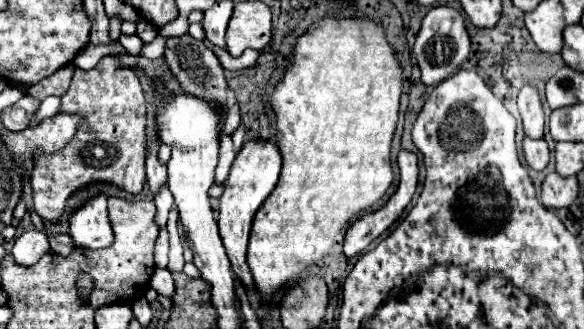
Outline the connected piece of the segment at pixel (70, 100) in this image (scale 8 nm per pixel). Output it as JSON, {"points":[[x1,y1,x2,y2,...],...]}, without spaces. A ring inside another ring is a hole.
{"points":[[102,57,98,65,88,71,76,67,72,85,61,99,57,113,88,115,88,123,84,123,80,135,76,135,64,151,40,159,32,171,30,183,34,209,42,219,54,223,66,209,66,199,92,181,108,181,136,195,142,191,146,179,146,99,140,81,130,67,124,67,116,57],[104,133,124,133,120,135,124,143,110,143,108,151,104,151]]}

